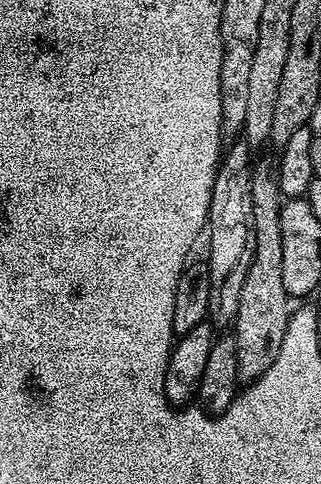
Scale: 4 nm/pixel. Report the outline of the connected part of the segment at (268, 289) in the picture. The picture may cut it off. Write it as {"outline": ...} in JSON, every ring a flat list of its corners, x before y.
{"outline":[[260,159,257,163,255,160,252,167,254,261,250,261,250,273,246,273,246,285,242,285,242,297,234,324,240,381,262,377,262,373,266,373,266,369,274,365,274,357,278,357,282,349,282,337,286,337,290,314,290,297,286,293,286,285,282,285,282,196,276,180,276,170,273,160,271,163,268,159]]}

